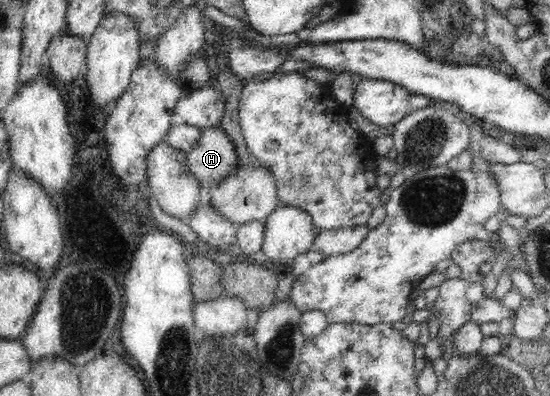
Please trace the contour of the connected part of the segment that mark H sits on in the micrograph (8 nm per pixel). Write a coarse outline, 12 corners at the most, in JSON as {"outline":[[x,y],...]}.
{"outline":[[220,124],[202,129],[186,159],[212,188],[238,164]]}

